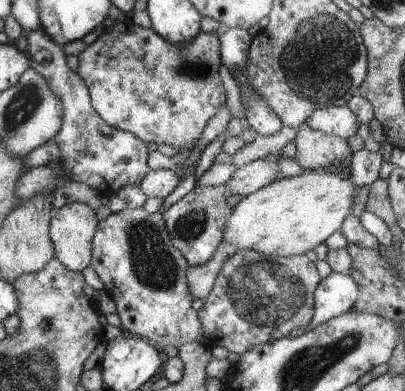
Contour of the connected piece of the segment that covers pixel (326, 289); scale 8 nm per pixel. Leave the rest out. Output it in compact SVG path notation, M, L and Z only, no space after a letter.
M332 272L314 289L313 319L307 331L342 313L352 311L359 296L360 289L351 275Z

